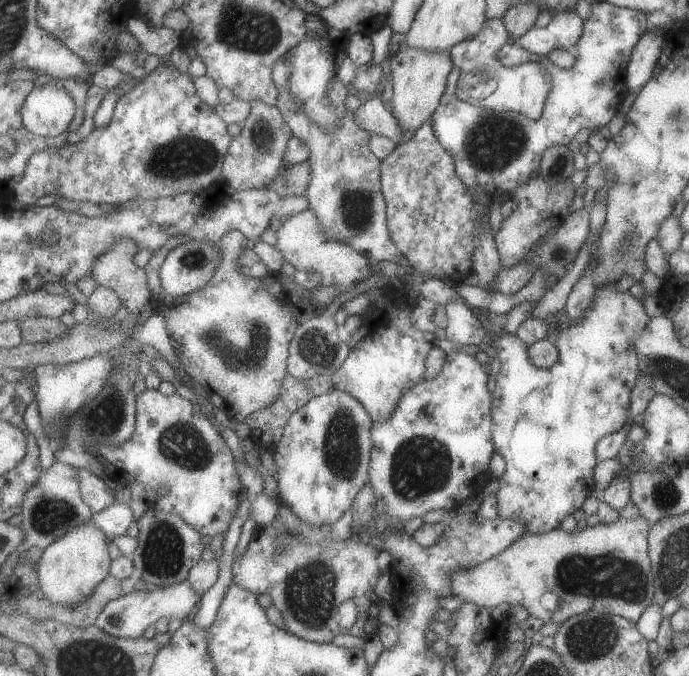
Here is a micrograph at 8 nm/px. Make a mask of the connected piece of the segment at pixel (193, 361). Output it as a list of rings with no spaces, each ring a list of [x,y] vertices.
[[[228,232],[216,245],[222,252],[222,263],[215,270],[215,276],[190,295],[167,295],[157,308],[157,314],[166,320],[171,344],[184,370],[203,386],[204,391],[226,407],[227,416],[237,423],[246,423],[254,412],[271,407],[281,396],[289,373],[291,343],[302,323],[292,305],[283,304],[279,296],[273,296],[261,278],[243,273],[239,260],[243,258],[243,252],[247,252],[247,241],[243,232]]]

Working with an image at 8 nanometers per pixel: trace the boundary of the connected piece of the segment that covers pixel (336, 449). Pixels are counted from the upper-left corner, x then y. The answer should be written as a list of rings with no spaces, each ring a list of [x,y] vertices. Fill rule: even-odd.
[[[337,388],[295,412],[273,455],[280,503],[315,528],[335,524],[370,483],[374,423],[360,400]]]

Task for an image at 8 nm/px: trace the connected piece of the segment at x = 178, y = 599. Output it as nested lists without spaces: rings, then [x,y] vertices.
[[[190,581],[179,582],[179,584],[173,584],[173,586],[166,586],[165,588],[151,586],[149,590],[132,592],[107,604],[102,615],[99,616],[98,625],[99,628],[107,631],[111,636],[136,639],[143,636],[147,632],[147,628],[157,624],[161,618],[184,620],[195,610],[195,606],[199,604],[201,599],[201,594],[195,592],[195,587]]]

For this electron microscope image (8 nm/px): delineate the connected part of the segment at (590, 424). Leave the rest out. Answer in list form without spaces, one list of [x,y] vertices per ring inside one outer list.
[[[615,282],[603,284],[603,286],[594,286],[593,300],[591,306],[585,310],[583,318],[579,320],[571,320],[569,325],[557,334],[555,348],[558,349],[558,362],[554,367],[548,369],[537,368],[529,352],[527,352],[527,344],[518,338],[516,334],[509,334],[505,330],[505,334],[497,336],[495,340],[494,350],[497,352],[497,362],[501,368],[495,374],[496,388],[494,390],[494,443],[496,444],[496,452],[503,455],[506,460],[507,472],[498,479],[499,489],[497,491],[500,506],[500,515],[503,518],[511,518],[513,520],[523,520],[523,524],[527,524],[527,530],[531,534],[547,533],[555,528],[559,528],[561,520],[569,514],[573,514],[575,510],[581,508],[584,500],[589,496],[596,496],[595,483],[593,482],[593,467],[598,462],[595,456],[595,443],[602,437],[618,430],[627,422],[627,414],[629,414],[630,392],[635,384],[635,378],[638,372],[638,356],[633,350],[633,340],[643,332],[643,328],[647,326],[649,316],[643,310],[642,299],[632,296],[629,291],[621,292]]]

